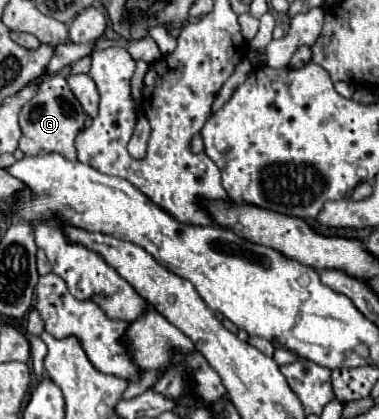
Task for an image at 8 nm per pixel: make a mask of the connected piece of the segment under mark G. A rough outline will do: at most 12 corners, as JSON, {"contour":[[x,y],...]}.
{"contour":[[63,75],[21,107],[19,149],[77,161],[85,111]]}

